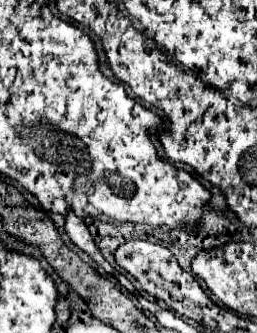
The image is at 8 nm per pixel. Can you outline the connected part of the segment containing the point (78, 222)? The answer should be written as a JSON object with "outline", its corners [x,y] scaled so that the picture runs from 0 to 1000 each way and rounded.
{"outline":[[[265,634],[265,646],[257,646],[257,700],[265,700],[265,712],[280,718],[280,730],[296,742],[311,742],[319,754],[335,754],[412,820],[428,820],[436,796],[397,772],[397,760],[389,760],[381,736],[366,730],[358,706],[350,706],[350,694],[335,682],[335,670],[288,634]]]}

